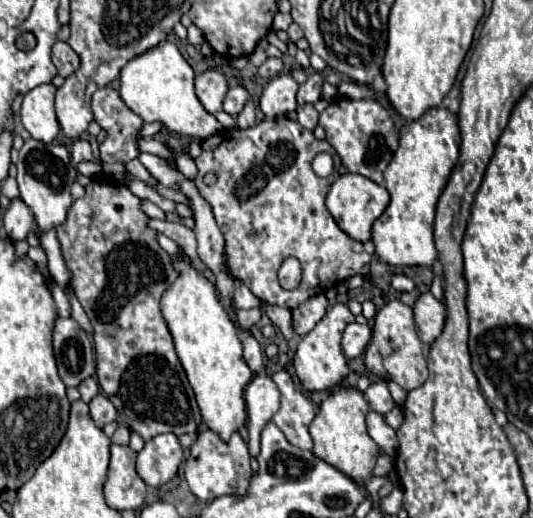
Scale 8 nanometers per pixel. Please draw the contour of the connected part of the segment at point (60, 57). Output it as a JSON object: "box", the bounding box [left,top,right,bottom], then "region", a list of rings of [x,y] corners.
{"box":[51,40,79,78],"region":[[[57,40],[53,44],[53,48],[51,48],[51,56],[53,56],[53,64],[59,70],[59,76],[63,76],[63,78],[73,74],[77,70],[77,66],[79,66],[79,58],[77,58],[77,54],[73,52],[73,48],[67,42]]]}

